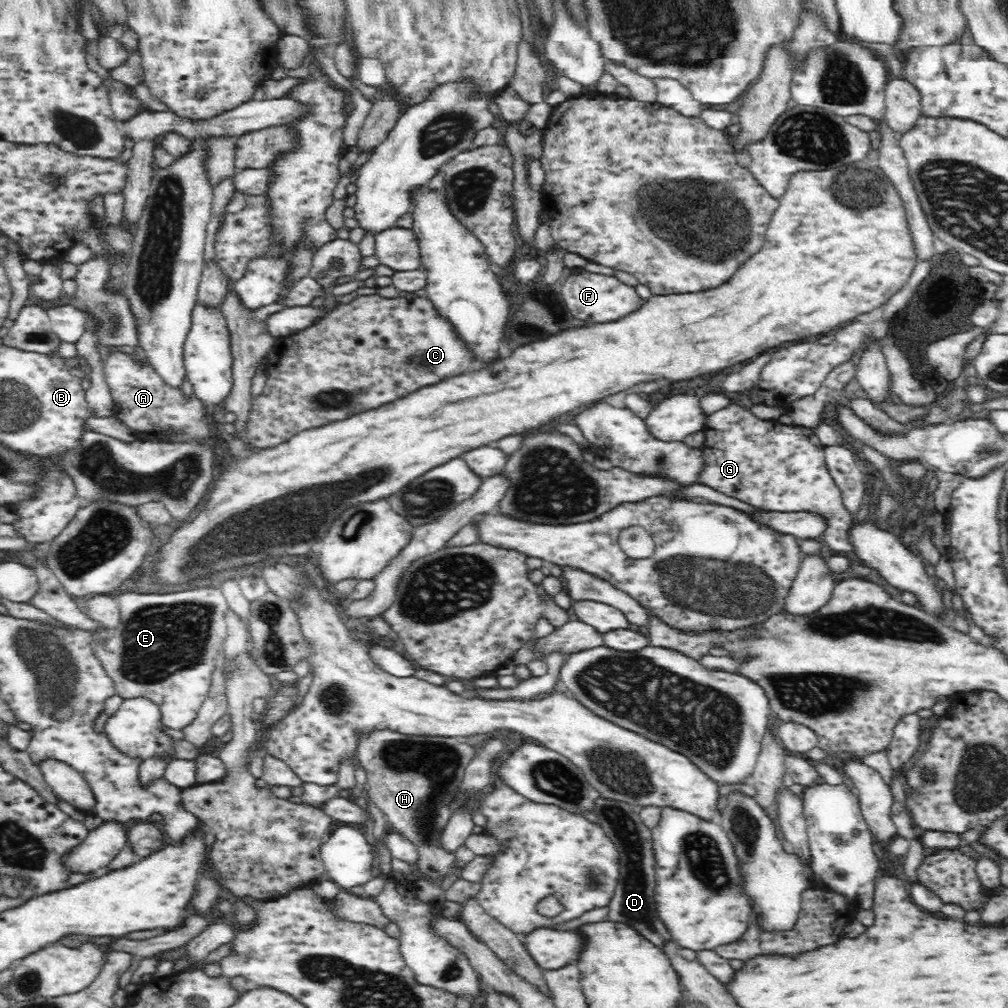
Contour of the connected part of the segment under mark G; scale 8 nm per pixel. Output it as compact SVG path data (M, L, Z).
M733 404L724 410L713 412L706 419L703 430L705 441L702 451L705 457L705 467L702 469L698 483L704 484L726 494L738 498L746 504L756 506L760 511L768 512L820 512L828 516L825 530L826 544L832 552L855 552L850 543L851 526L855 524L854 515L842 504L840 489L825 461L824 445L814 433L814 429L784 425L774 420L763 420L756 417L743 405Z

